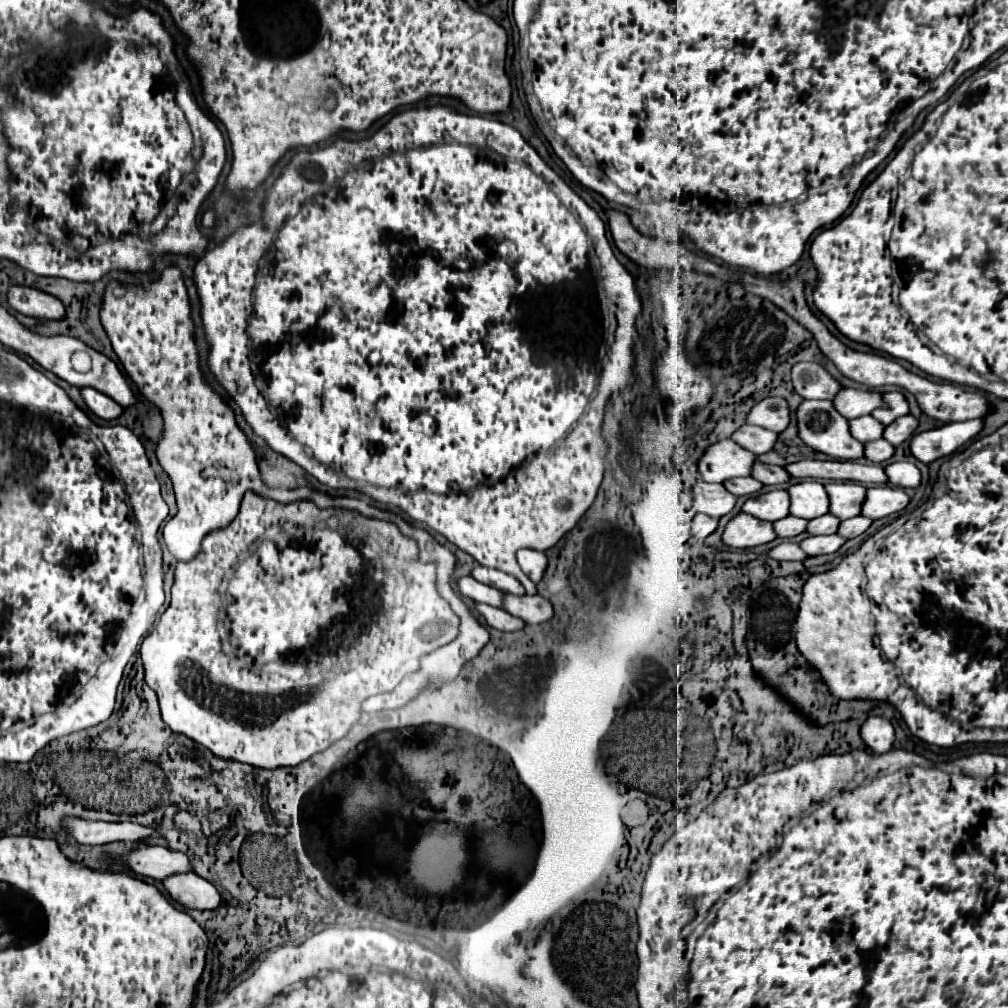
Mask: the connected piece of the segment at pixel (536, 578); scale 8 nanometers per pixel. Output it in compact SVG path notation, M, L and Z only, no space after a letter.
M519 549L517 563L533 583L539 583L543 577L543 571L547 567L547 557L545 557L545 553L535 551L535 549Z

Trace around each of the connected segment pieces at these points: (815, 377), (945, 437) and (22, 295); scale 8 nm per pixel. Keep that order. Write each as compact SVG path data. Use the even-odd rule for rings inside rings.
M795 363L791 383L803 399L833 399L841 385L819 363Z
M971 419L963 423L961 421L947 423L943 427L917 433L911 439L911 455L921 463L931 463L965 445L981 431L981 427L983 427L981 419Z
M9 287L7 301L15 311L37 319L63 319L65 315L63 303L57 297L31 287Z

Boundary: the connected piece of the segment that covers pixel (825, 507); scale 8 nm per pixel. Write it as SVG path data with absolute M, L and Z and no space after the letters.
M801 481L787 487L791 497L791 515L815 519L829 513L829 497L819 481Z

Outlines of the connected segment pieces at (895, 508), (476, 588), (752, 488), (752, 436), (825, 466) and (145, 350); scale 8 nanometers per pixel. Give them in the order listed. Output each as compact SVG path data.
M871 487L867 489L867 501L863 501L861 513L869 519L881 519L903 511L907 503L909 497L899 487Z
M461 577L457 581L457 587L459 587L459 593L463 597L469 597L469 599L473 599L477 603L487 603L487 605L493 605L493 607L501 607L503 593L499 589L495 589L495 587L479 583L473 577Z
M733 477L733 479L723 481L723 487L729 493L733 493L733 495L739 497L739 495L753 495L753 493L757 493L763 487L763 483L759 483L753 477Z
M743 425L731 435L731 439L737 445L741 445L745 449L751 449L751 453L759 455L759 453L767 453L773 447L773 443L777 439L777 433L755 427L755 425Z
M803 459L785 465L791 477L799 479L837 479L857 483L887 483L887 475L881 465L863 465L855 461L829 461L829 459Z
M167 267L159 283L153 283L151 287L123 287L115 283L113 293L113 285L109 285L103 299L101 323L125 371L137 383L139 391L161 409L161 415L165 419L165 433L157 445L157 459L161 467L171 475L179 507L177 515L169 519L163 527L165 545L175 561L195 559L195 555L201 553L201 541L213 531L223 531L239 513L241 499L247 491L253 491L255 495L273 499L277 503L297 503L307 499L319 509L333 507L357 511L363 517L395 523L405 537L417 541L419 561L431 561L437 565L439 595L451 605L453 613L459 617L459 637L455 637L455 641L447 645L449 657L457 659L457 673L463 663L473 659L483 649L483 645L489 641L487 629L477 623L477 619L463 605L453 587L449 587L449 577L455 567L455 555L441 543L437 543L427 531L415 529L407 521L403 521L403 517L365 505L359 499L333 499L309 487L293 491L271 489L261 481L255 463L255 451L245 439L243 431L237 427L233 411L221 401L217 393L213 393L213 389L201 377L197 347L193 341L193 323L189 317L187 289L177 269Z

